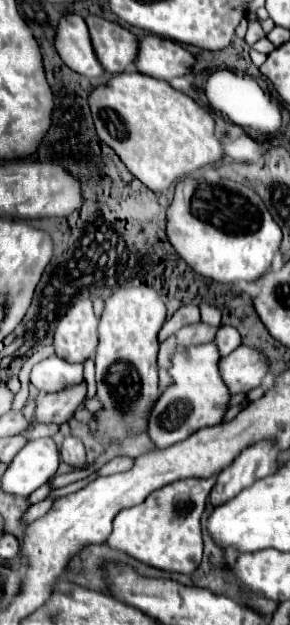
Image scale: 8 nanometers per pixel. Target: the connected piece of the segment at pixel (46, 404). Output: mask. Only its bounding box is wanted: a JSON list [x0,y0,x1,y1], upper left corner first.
[37,383,87,423]

